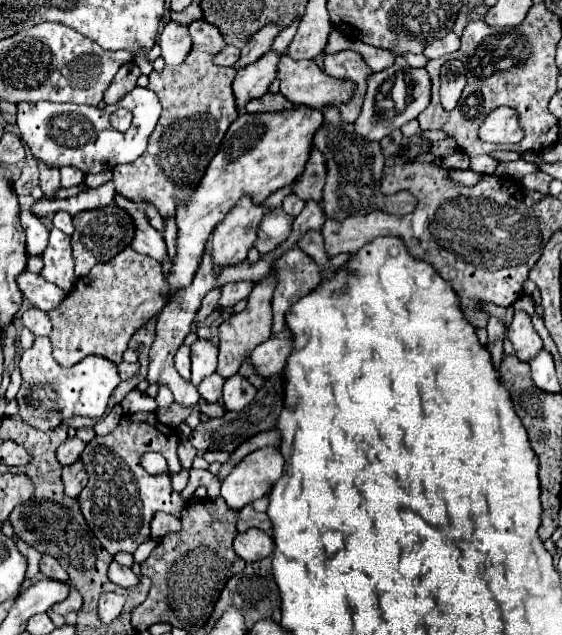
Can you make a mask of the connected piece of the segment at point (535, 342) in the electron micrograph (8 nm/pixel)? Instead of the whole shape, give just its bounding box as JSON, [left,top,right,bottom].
[508,310,542,362]

